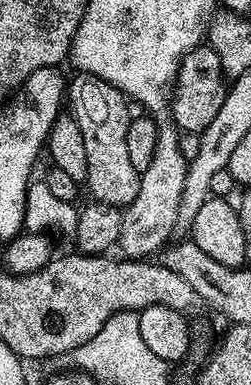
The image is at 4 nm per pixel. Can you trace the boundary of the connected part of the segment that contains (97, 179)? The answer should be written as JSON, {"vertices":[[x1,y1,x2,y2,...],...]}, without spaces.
{"vertices":[[78,73,68,81,68,105,76,123,80,123,84,151,88,151,88,175,84,185,90,188,90,197,104,205,131,205,140,191,140,175,128,159,128,123,132,110,127,98,116,87,104,83,104,79]]}

